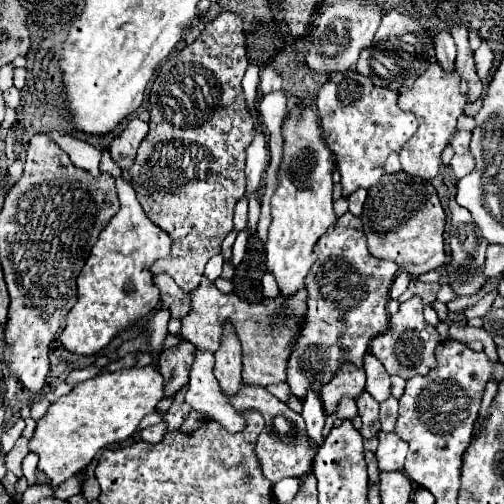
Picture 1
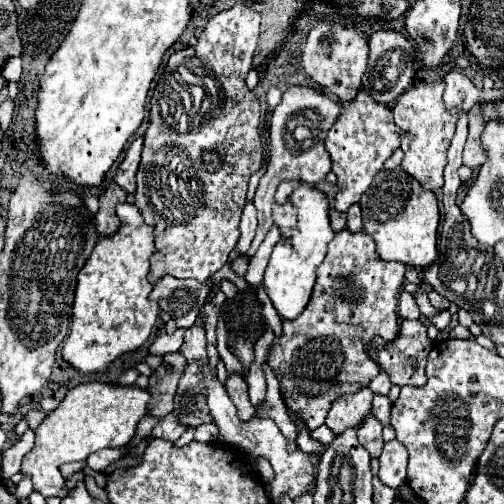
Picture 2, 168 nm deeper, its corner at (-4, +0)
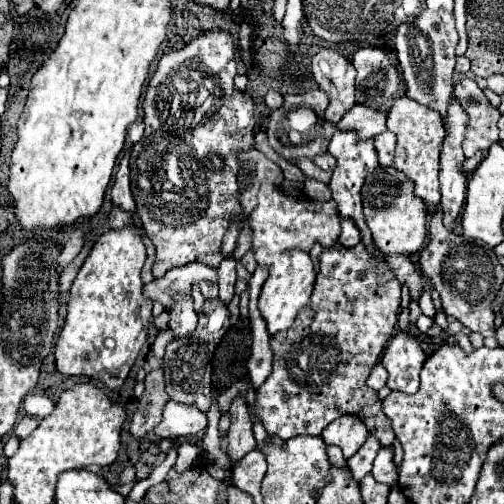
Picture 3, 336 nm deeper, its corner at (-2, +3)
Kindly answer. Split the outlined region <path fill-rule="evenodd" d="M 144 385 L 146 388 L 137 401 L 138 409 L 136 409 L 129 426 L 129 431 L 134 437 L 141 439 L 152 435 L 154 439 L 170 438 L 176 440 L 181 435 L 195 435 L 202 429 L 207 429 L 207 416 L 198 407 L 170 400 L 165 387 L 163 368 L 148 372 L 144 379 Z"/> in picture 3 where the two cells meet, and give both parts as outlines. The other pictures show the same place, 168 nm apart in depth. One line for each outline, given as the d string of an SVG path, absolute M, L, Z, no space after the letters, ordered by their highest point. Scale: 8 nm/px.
M163 368L148 372L144 385L146 388L137 401L138 409L129 426L130 433L137 439L152 435L154 427L162 421L164 406L171 401L165 387Z
M168 401L164 406L161 423L154 427L154 439L170 438L176 440L181 435L195 435L207 429L207 416L196 406Z

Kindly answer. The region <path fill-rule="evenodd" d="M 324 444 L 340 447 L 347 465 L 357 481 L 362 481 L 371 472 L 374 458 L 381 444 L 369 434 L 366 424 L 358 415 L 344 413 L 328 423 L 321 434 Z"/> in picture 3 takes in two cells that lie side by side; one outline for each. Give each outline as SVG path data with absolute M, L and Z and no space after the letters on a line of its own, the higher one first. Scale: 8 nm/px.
M344 413L328 423L322 431L321 438L324 444L340 447L344 459L348 460L362 447L368 435L368 428L358 415Z
M369 434L366 442L358 449L353 457L347 460L347 465L351 467L357 481L362 481L367 473L371 472L374 458L381 449L381 444L374 435Z

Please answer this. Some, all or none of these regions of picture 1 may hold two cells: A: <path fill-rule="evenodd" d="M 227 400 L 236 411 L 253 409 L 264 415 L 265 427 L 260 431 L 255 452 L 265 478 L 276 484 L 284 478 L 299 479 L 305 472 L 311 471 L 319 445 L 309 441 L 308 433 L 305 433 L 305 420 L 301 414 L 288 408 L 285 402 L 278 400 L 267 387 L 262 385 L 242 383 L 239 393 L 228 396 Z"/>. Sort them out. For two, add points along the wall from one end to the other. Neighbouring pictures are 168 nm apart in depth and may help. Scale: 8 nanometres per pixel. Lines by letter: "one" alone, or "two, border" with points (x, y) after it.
A: one

